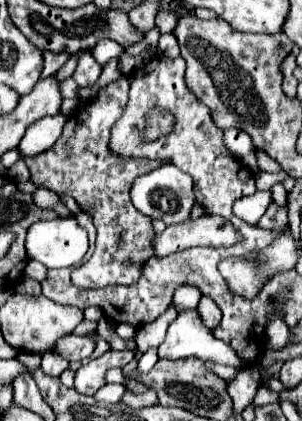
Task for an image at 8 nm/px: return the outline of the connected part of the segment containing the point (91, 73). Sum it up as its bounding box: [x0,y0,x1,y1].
[72,52,100,88]

